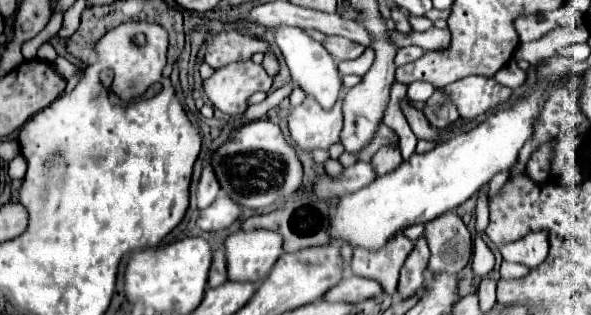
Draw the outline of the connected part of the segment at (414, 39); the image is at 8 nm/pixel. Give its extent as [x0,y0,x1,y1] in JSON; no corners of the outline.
[390,28,451,51]

